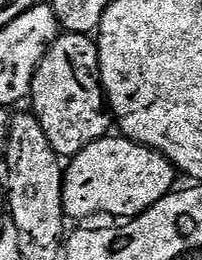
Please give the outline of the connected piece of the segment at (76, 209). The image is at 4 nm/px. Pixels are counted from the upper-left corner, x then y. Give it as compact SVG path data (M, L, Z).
M110 134L102 140L91 142L91 146L84 148L77 156L68 161L63 172L65 185L63 186L63 206L66 217L81 220L84 216L97 216L102 212L105 216L121 216L117 218L132 218L140 216L148 208L158 204L163 197L174 191L179 173L163 153L147 147L146 144L136 144L134 140L126 140L120 134Z

